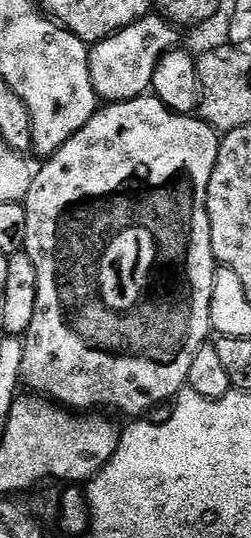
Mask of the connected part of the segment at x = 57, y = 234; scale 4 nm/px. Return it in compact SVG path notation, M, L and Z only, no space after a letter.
M156 96L132 98L126 102L102 105L97 113L59 148L50 158L40 163L34 173L31 192L27 192L24 208L27 212L27 240L24 253L31 256L38 280L35 292L35 316L31 328L23 336L22 383L32 393L44 396L73 412L113 412L145 416L148 410L161 406L165 401L176 399L186 389L191 364L199 348L211 338L211 292L219 263L211 248L211 224L207 216L207 184L211 184L211 172L215 168L218 131L212 130L200 117L176 114Z

